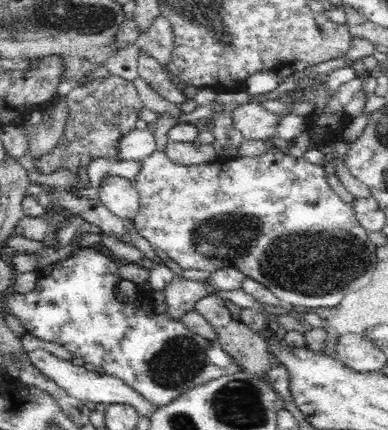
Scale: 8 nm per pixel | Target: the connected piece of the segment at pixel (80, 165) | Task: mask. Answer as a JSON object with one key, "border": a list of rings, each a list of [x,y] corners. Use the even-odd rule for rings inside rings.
{"border":[[[112,76],[106,78],[92,79],[88,85],[79,85],[74,88],[67,95],[67,110],[65,130],[63,136],[58,140],[58,143],[50,150],[50,153],[45,153],[42,158],[35,162],[38,171],[49,174],[58,171],[59,169],[72,170],[76,172],[78,181],[76,185],[70,185],[73,188],[88,188],[90,187],[89,176],[87,175],[87,169],[89,163],[96,158],[106,158],[106,160],[122,160],[119,157],[117,145],[119,139],[129,131],[135,128],[135,123],[139,119],[138,112],[145,107],[136,92],[136,87],[133,82],[126,79]]]}

